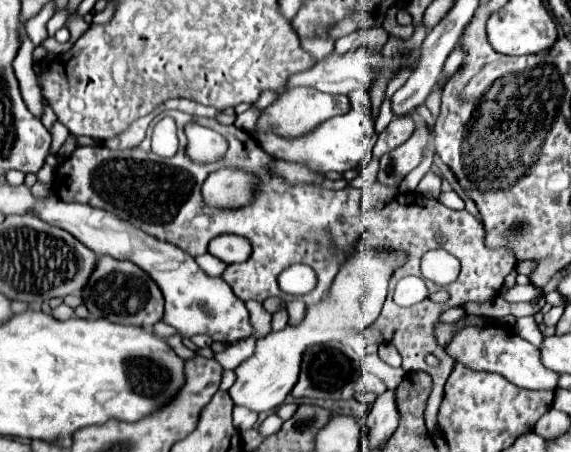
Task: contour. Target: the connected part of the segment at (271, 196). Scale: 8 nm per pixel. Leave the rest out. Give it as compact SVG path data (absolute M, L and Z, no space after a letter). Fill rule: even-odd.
M167 110L163 114L159 114L151 122L145 140L131 150L111 150L107 146L77 146L73 154L57 166L53 192L65 202L81 202L93 208L113 212L121 220L135 224L137 228L159 240L179 246L191 256L206 253L209 240L219 234L241 234L249 238L253 244L253 252L249 259L242 264L229 264L221 274L221 278L231 286L231 290L243 302L247 300L263 302L269 296L281 296L285 302L291 302L293 296L285 294L277 284L277 276L283 272L283 268L291 264L307 264L315 270L317 276L315 288L299 298L305 304L317 302L333 282L333 276L337 274L339 266L355 250L357 240L363 236L373 248L405 250L409 254L409 260L391 278L391 292L387 296L381 316L371 328L381 330L385 340L397 346L399 354L403 356L405 372L421 370L431 376L433 388L425 406L425 424L429 426L429 430L437 430L435 422L437 408L443 400L443 386L451 374L455 360L445 354L443 346L437 344L433 336L433 326L439 320L439 314L445 312L447 308L463 306L469 300L485 302L497 296L505 276L515 270L517 256L513 256L509 248L487 248L483 224L475 220L467 210L451 210L443 206L439 200L425 198L421 194L399 194L383 210L369 210L369 208L365 210L361 208L363 192L353 186L347 186L343 190L323 190L319 186L289 186L279 178L263 176L251 204L227 210L207 206L201 196L201 186L211 170L221 170L231 166L263 174L269 164L269 154L259 146L259 142L253 136L249 136L249 132L245 134L235 126L223 126L217 120L203 118L203 126L209 126L227 138L229 150L217 164L207 164L207 166L193 164L183 152L185 150L183 126L195 118L179 110ZM163 114L171 116L177 122L179 140L183 140L181 150L173 158L159 158L151 152L149 146L151 130ZM435 248L447 250L461 262L461 274L453 284L437 286L433 282L427 282L429 292L445 290L449 292L449 300L445 304L423 300L421 304L409 308L397 306L393 302L395 282L399 282L403 276L409 274L421 276L419 260L425 252ZM429 352L439 358L437 366L429 366L425 362L425 356Z

